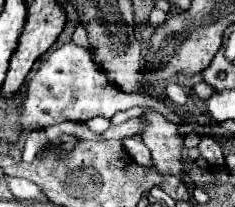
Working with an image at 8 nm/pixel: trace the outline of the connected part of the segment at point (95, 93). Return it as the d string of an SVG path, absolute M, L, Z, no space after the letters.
M69 42L45 54L43 60L39 62L39 68L31 74L27 82L27 98L21 106L19 122L23 124L25 130L29 128L41 130L59 122L87 122L95 116L113 118L113 114L119 110L129 110L133 106L145 108L147 102L149 102L149 108L157 110L174 124L180 125L183 122L183 116L150 95L149 98L143 98L139 94L121 92L113 82L107 80L105 72L101 72L99 64L93 60L93 52Z

